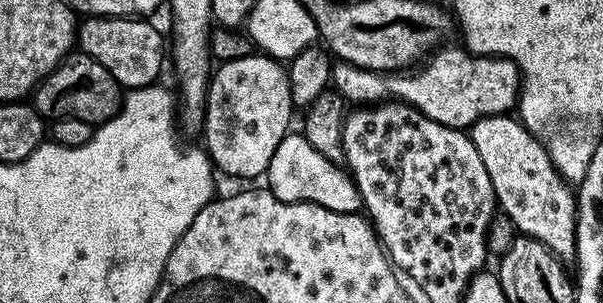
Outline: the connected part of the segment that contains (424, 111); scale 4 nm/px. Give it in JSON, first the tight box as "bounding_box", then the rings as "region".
{"bounding_box":[333,45,522,129],"region":[[[450,45],[439,46],[413,73],[383,74],[363,67],[335,66],[333,90],[350,105],[373,105],[386,100],[409,103],[419,116],[427,115],[431,124],[443,123],[459,129],[470,128],[485,115],[507,114],[517,104],[522,73],[514,62],[492,55],[471,55],[461,46],[446,46]]]}

